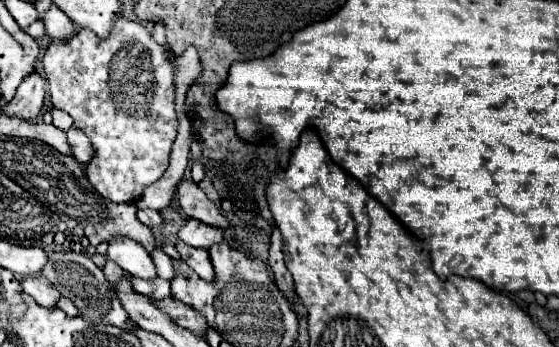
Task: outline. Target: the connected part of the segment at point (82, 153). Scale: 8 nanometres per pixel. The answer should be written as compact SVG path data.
M71 127L69 131L67 131L67 141L69 141L69 147L71 147L71 151L73 151L73 157L75 159L79 159L79 163L87 163L89 159L91 159L91 143L89 143L89 139L83 135L83 131L79 131L79 129L75 129L75 127Z

